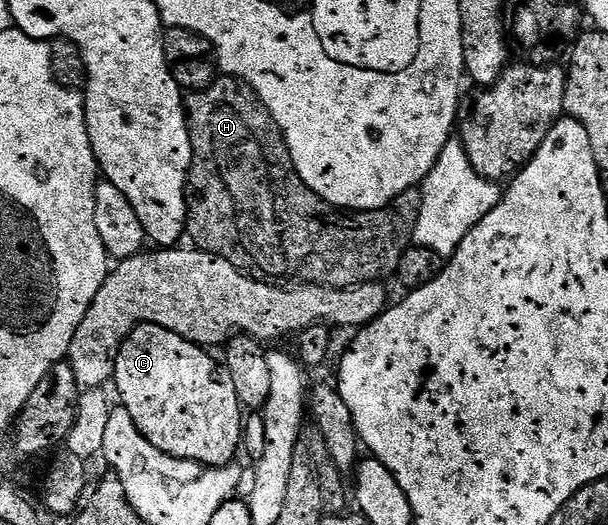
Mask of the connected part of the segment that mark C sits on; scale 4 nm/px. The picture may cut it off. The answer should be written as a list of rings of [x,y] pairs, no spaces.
[[[138,324],[136,330],[121,343],[121,349],[117,351],[117,359],[113,361],[112,383],[117,384],[117,392],[121,395],[120,407],[125,408],[127,414],[131,414],[131,418],[143,434],[143,438],[147,438],[147,442],[151,442],[151,446],[155,446],[155,450],[163,450],[163,454],[171,454],[180,460],[194,460],[195,463],[203,464],[207,468],[222,468],[223,465],[232,464],[238,459],[237,447],[241,444],[241,412],[243,413],[243,406],[235,394],[235,386],[231,383],[231,374],[225,368],[224,363],[217,361],[216,364],[205,352],[208,351],[202,345],[192,344],[190,340],[184,340],[182,336],[167,330],[163,326]]]

